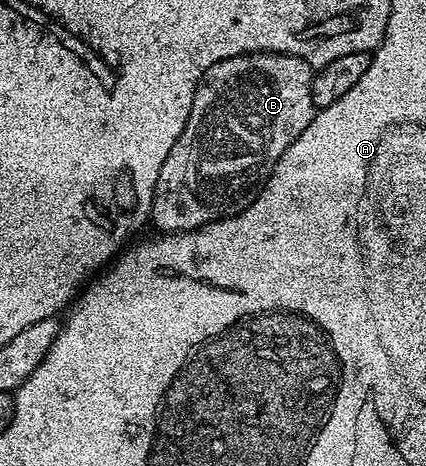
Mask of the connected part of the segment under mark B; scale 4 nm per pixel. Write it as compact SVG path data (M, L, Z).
M241 54L228 60L220 60L220 64L208 68L205 79L199 82L194 93L188 124L184 132L180 132L180 140L172 144L172 152L168 152L168 160L164 160L164 168L160 168L160 176L156 180L156 192L149 217L152 226L154 222L155 228L158 229L155 231L162 234L182 234L185 230L198 230L202 226L218 222L221 218L231 218L234 214L247 210L270 178L278 157L288 148L288 144L292 144L292 140L296 140L296 136L300 136L300 132L304 132L304 128L308 128L308 124L312 124L316 113L316 107L312 104L314 72L315 67L291 54Z

